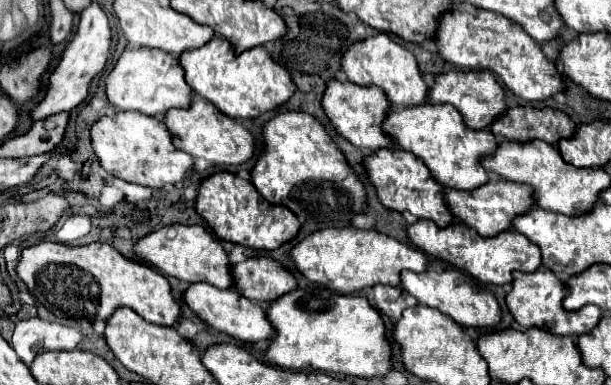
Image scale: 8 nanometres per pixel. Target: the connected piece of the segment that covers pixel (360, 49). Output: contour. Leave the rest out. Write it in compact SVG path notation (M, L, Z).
M385 33L353 43L341 57L341 69L353 83L377 85L379 89L383 89L391 107L411 107L427 101L427 85L421 79L415 57Z

